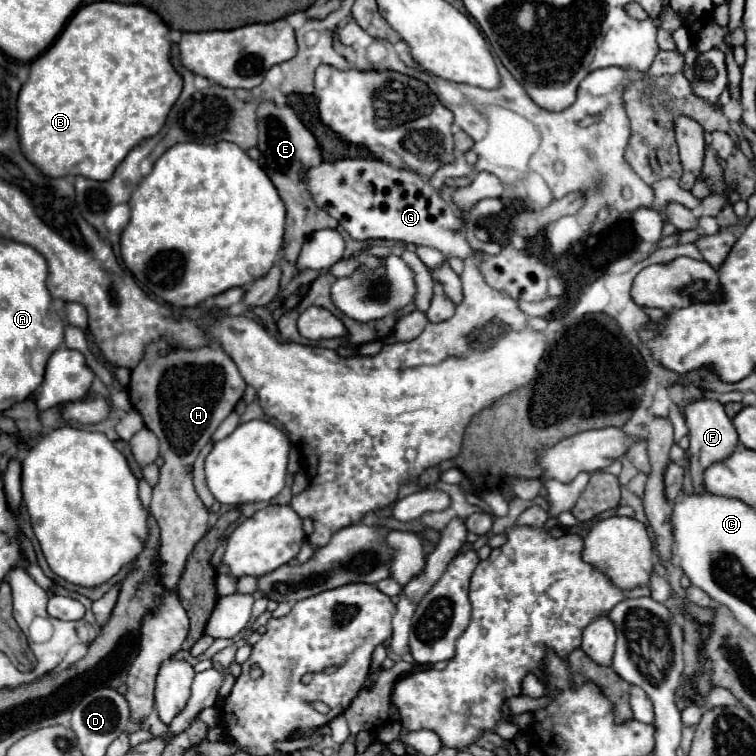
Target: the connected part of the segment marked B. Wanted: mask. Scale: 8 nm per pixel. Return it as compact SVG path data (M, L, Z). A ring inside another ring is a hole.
M99 1L81 7L55 43L31 61L29 79L17 97L17 135L29 163L47 177L87 177L95 181L111 179L125 155L147 137L161 131L165 117L177 101L183 81L169 61L169 27L161 17L143 5L123 5Z

